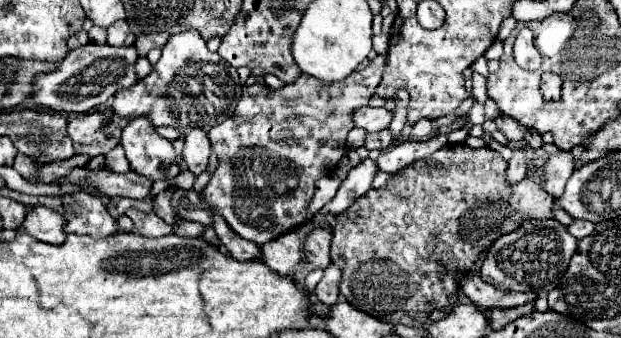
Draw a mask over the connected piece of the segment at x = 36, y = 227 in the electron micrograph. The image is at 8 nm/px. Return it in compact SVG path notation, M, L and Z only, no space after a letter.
M34 207L24 223L20 225L20 229L16 231L18 235L30 235L34 239L40 239L44 243L52 243L52 245L62 245L66 241L66 231L64 231L66 219L46 207Z

